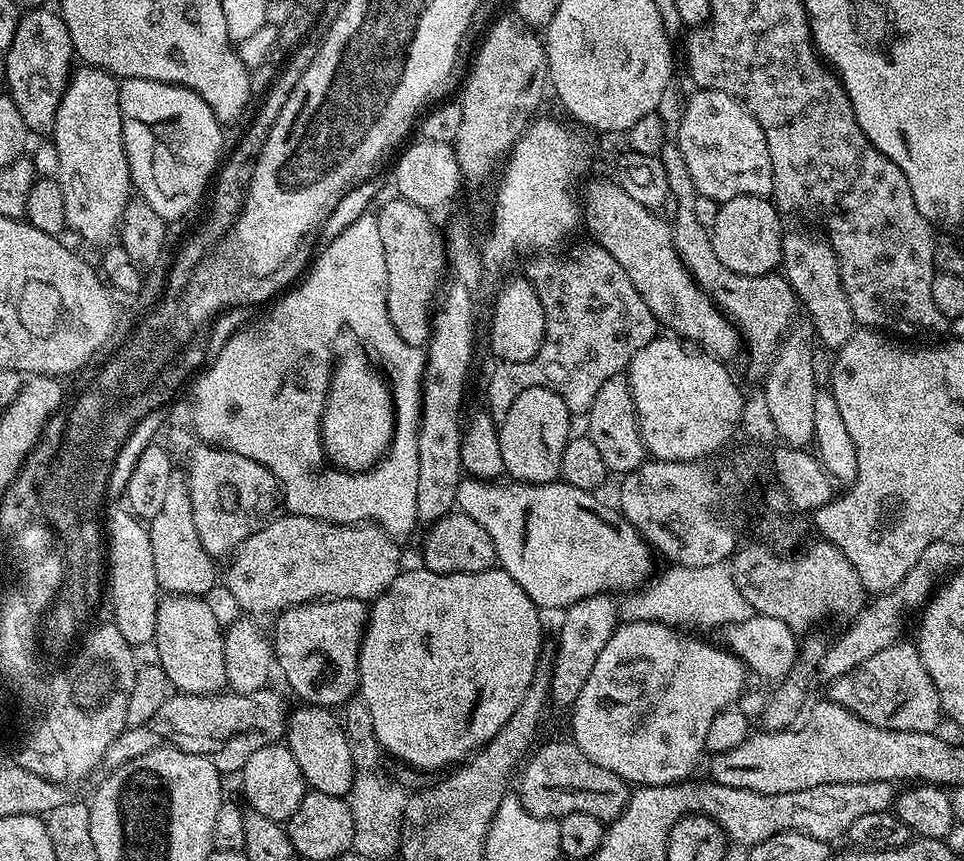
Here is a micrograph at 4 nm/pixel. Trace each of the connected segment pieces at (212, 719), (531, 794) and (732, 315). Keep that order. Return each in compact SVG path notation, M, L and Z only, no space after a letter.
M269 686L254 690L245 696L231 690L211 696L189 692L174 694L154 713L150 722L142 722L142 726L133 728L125 727L124 732L118 734L114 742L110 742L104 755L103 767L111 770L134 758L142 758L142 754L155 748L181 744L185 749L209 757L221 774L239 773L246 766L250 754L262 750L262 746L279 744L285 739L290 704L274 688Z
M568 738L552 740L540 749L537 747L527 757L519 773L518 784L519 780L520 801L526 806L526 810L530 810L530 814L540 820L551 820L581 812L590 814L601 822L611 822L617 820L626 810L630 795L627 780L614 774L614 770L606 770L590 762L590 758L586 758L586 754L582 754L582 750L578 750L578 746Z
M691 191L688 192L678 193L676 198L674 196L676 217L672 216L670 220L672 241L678 250L680 261L687 266L688 273L696 279L697 284L712 297L717 308L735 323L746 352L748 348L754 359L771 361L780 347L780 341L784 339L793 323L792 315L795 314L796 308L798 309L796 293L783 275L747 276L722 266L712 249L709 229L702 227L698 218L694 218L694 196Z

